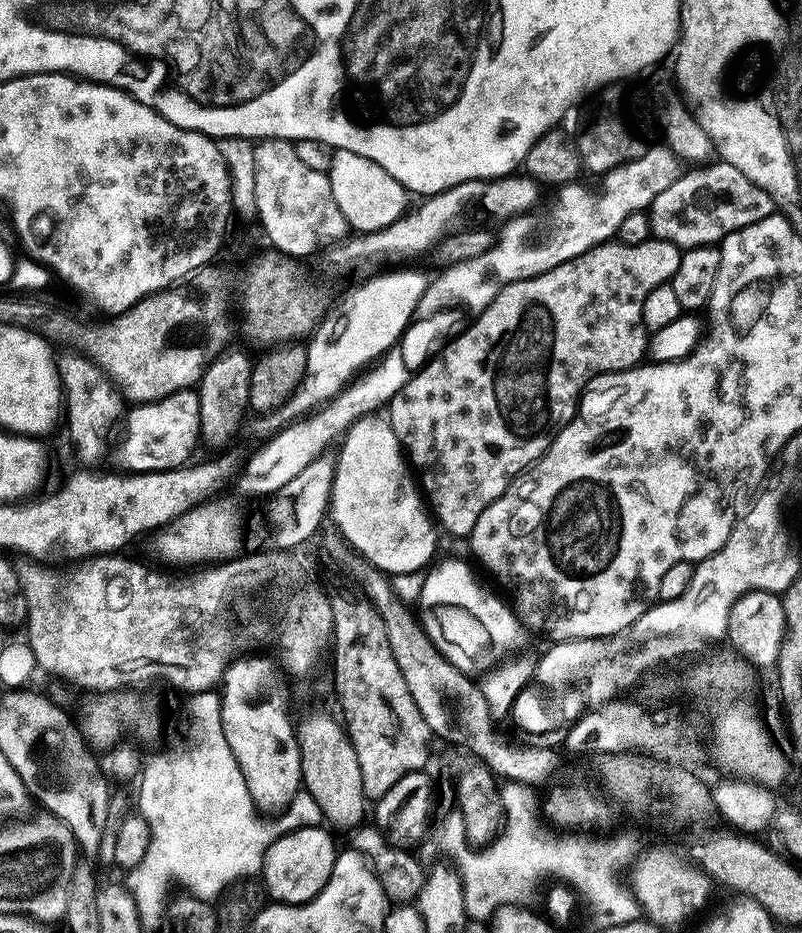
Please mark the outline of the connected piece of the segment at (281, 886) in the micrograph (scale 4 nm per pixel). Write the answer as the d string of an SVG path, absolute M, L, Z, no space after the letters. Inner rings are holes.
M327 827L295 828L285 836L280 836L266 850L262 883L267 895L277 904L305 904L319 894L330 874L338 855L338 847L327 832Z

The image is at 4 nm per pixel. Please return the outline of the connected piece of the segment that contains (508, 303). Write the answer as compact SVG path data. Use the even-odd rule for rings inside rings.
M651 238L640 245L609 242L586 250L586 254L582 254L570 262L562 262L562 266L554 266L554 270L546 270L532 278L508 284L480 311L473 319L476 321L465 332L457 331L427 361L424 367L411 373L409 381L387 405L386 418L392 424L401 449L406 453L407 459L418 477L418 484L426 497L427 507L430 509L431 515L438 521L441 529L444 527L452 536L467 537L472 533L474 522L478 522L478 514L482 514L482 510L486 510L486 506L490 506L490 502L497 500L521 472L528 471L548 451L548 447L552 445L556 435L575 418L576 410L580 407L580 395L584 392L584 387L598 374L625 372L628 368L637 367L645 359L650 344L641 328L644 319L644 303L646 298L650 298L652 292L671 281L674 270L678 270L680 253L681 249L677 248L671 240Z

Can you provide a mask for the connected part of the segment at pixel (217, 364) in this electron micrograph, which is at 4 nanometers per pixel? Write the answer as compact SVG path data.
M235 344L229 345L204 369L196 391L199 394L199 424L201 443L210 448L222 448L237 432L249 409L249 384L253 359Z

